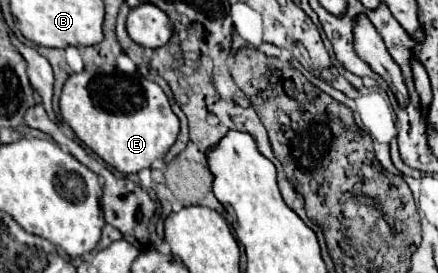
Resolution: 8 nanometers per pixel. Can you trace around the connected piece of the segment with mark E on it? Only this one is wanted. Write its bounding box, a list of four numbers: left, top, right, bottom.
[59,69,179,175]

